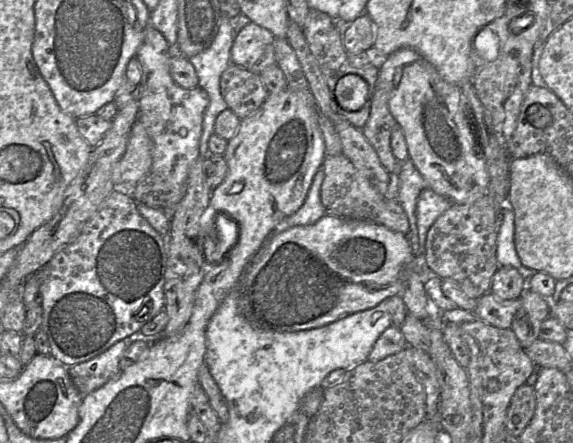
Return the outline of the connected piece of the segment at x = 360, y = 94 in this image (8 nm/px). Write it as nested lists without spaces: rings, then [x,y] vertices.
[[[348,74],[335,87],[338,105],[346,111],[358,111],[368,99],[368,83],[359,75]]]

